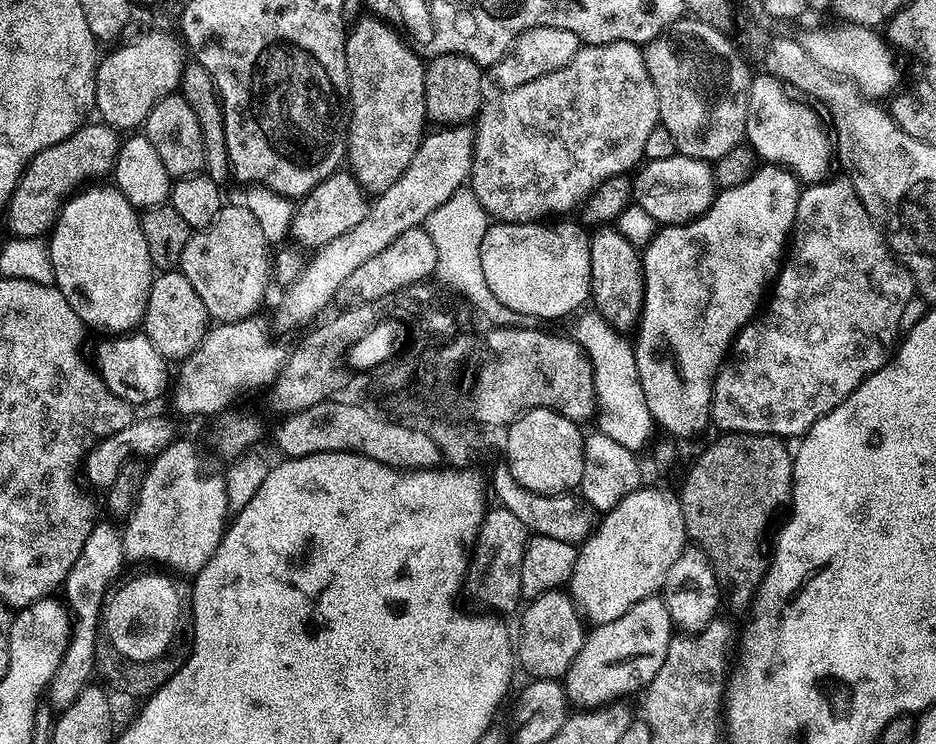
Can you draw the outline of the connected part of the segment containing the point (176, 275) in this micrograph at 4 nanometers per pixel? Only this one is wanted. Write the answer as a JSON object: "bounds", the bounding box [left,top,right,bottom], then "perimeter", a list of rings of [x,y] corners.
{"bounds":[142,270,210,362],"perimeter":[[[164,270],[153,279],[150,286],[150,298],[146,302],[144,319],[142,321],[142,332],[154,342],[158,354],[162,354],[169,362],[182,362],[202,342],[202,338],[208,333],[210,317],[206,306],[202,306],[202,298],[198,298],[194,286],[183,276],[179,270]]]}

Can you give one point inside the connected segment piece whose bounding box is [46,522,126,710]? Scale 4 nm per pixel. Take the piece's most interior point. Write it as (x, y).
(87, 584)

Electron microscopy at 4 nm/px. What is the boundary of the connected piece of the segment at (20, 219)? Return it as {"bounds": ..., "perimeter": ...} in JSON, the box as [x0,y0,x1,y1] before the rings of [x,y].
{"bounds":[6,122,121,237],"perimeter":[[[103,122],[92,123],[85,123],[84,127],[67,136],[62,142],[42,150],[25,166],[14,194],[8,199],[6,209],[8,222],[17,237],[43,237],[51,233],[60,217],[60,210],[69,197],[85,182],[99,181],[96,180],[99,176],[104,176],[107,172],[109,175],[115,169],[121,137],[116,137],[119,136],[117,129],[110,128]]]}

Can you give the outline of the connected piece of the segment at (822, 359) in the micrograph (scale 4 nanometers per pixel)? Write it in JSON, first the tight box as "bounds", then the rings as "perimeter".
{"bounds":[710,178,914,438],"perimeter":[[[825,178],[819,184],[809,184],[801,191],[796,207],[796,217],[792,223],[790,243],[787,245],[786,255],[783,257],[779,273],[771,285],[766,307],[733,340],[731,349],[716,374],[716,381],[712,384],[710,420],[713,425],[717,424],[720,427],[721,433],[757,432],[763,436],[779,436],[781,438],[803,437],[812,424],[818,422],[818,418],[822,418],[827,412],[838,407],[867,376],[884,367],[897,347],[898,337],[902,332],[900,327],[902,310],[906,310],[906,302],[910,302],[914,298],[912,275],[889,252],[888,246],[884,242],[884,233],[880,231],[871,214],[862,206],[851,180],[847,178],[832,179]]]}

